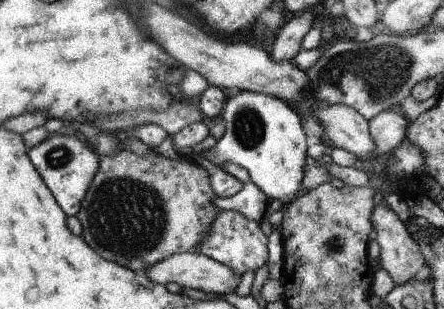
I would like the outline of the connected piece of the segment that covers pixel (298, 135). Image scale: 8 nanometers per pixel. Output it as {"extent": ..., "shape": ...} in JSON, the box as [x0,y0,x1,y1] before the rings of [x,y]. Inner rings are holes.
{"extent":[197,91,307,209],"shape":[[[233,91],[226,99],[220,118],[225,125],[222,138],[213,147],[197,155],[207,158],[220,167],[227,162],[245,168],[248,170],[251,182],[255,183],[271,200],[275,198],[283,200],[282,209],[287,208],[291,204],[291,198],[299,192],[299,184],[303,180],[303,164],[307,158],[307,136],[305,130],[301,128],[301,114],[279,97],[255,91]]]}

